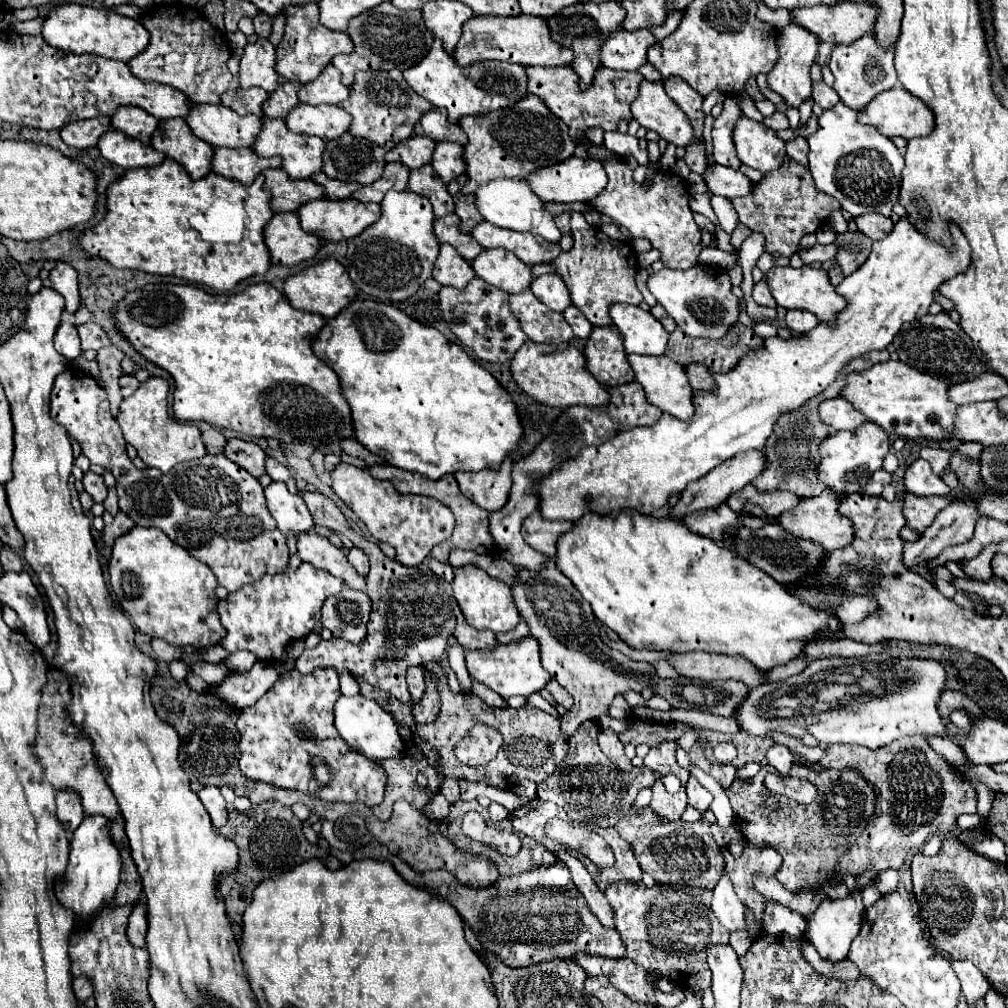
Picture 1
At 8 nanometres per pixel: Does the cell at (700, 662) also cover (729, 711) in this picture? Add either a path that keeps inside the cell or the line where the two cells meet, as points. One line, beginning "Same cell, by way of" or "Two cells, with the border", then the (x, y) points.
Two cells, with the border (699, 684), (704, 682), (713, 682), (716, 680), (733, 680), (743, 682), (745, 683), (745, 685), (747, 685), (748, 688), (750, 688)

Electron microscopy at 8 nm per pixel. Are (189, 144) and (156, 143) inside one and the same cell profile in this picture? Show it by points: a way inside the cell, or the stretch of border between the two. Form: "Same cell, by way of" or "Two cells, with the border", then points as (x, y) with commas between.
Same cell, by way of (178, 150)

